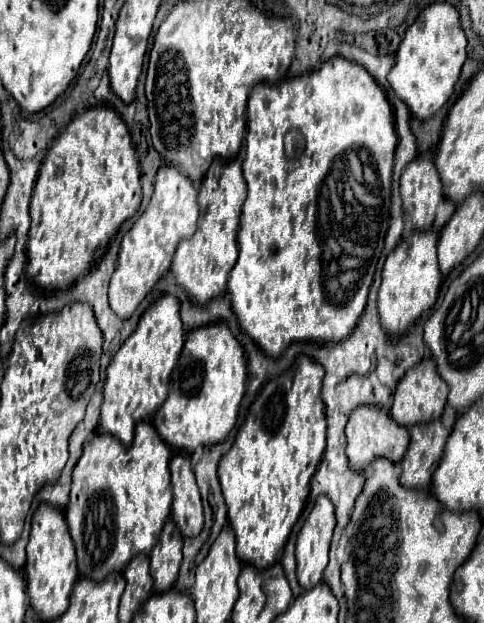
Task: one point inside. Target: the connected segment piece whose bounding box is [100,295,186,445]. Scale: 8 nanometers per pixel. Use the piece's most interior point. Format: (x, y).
(136, 380)

